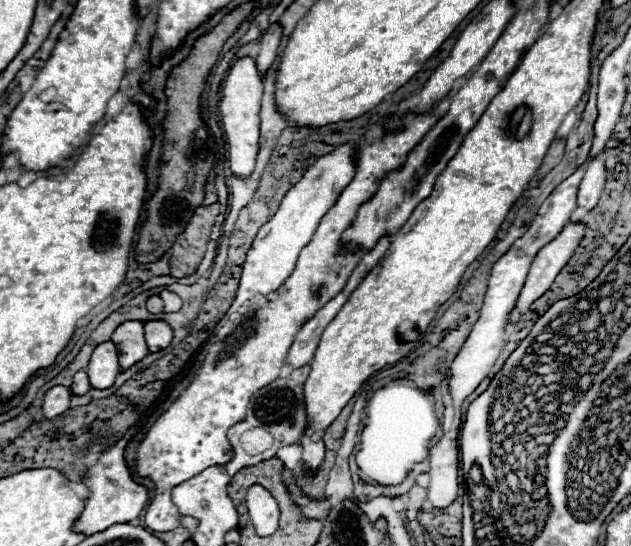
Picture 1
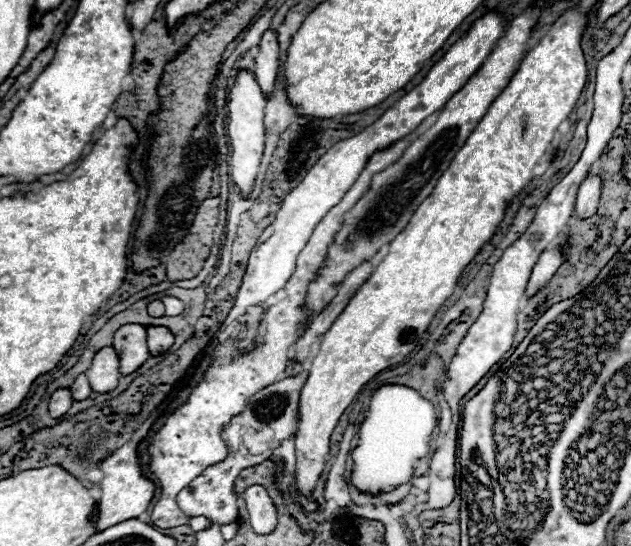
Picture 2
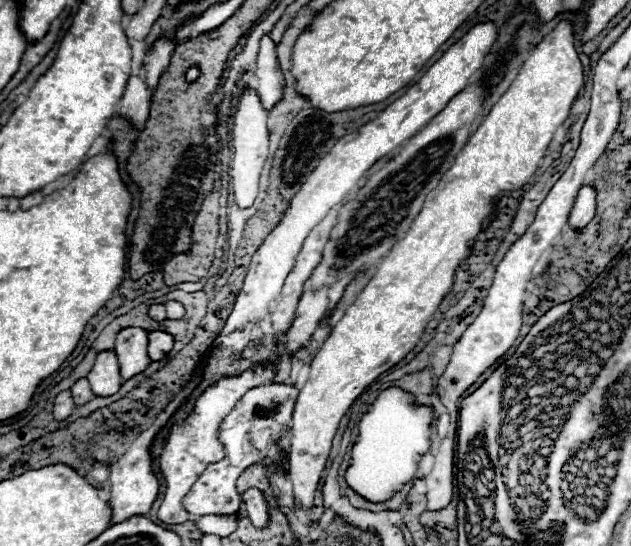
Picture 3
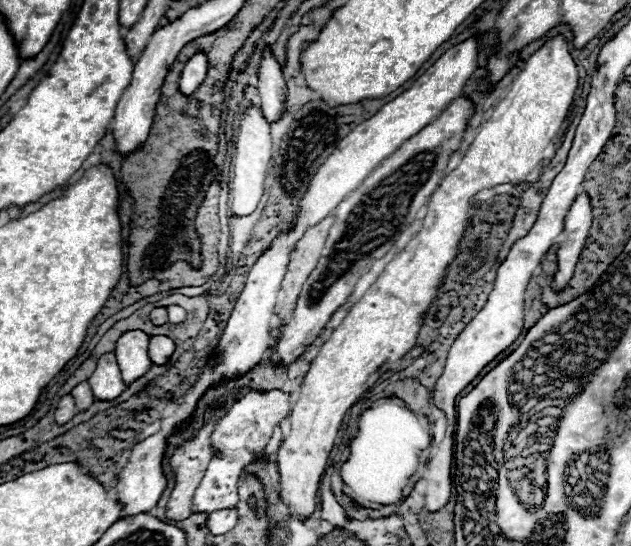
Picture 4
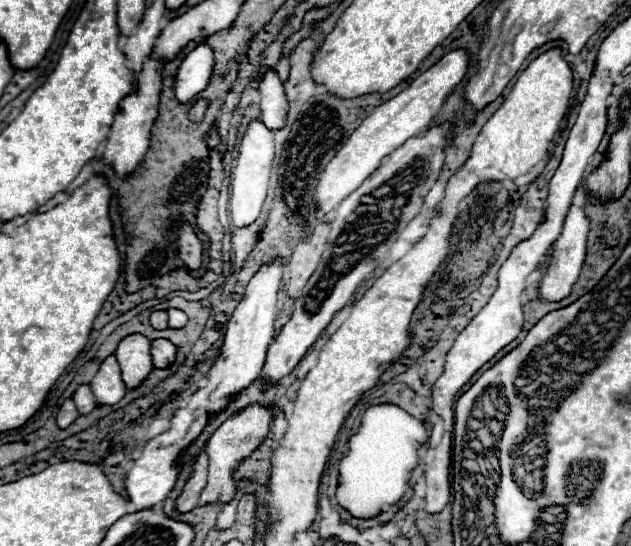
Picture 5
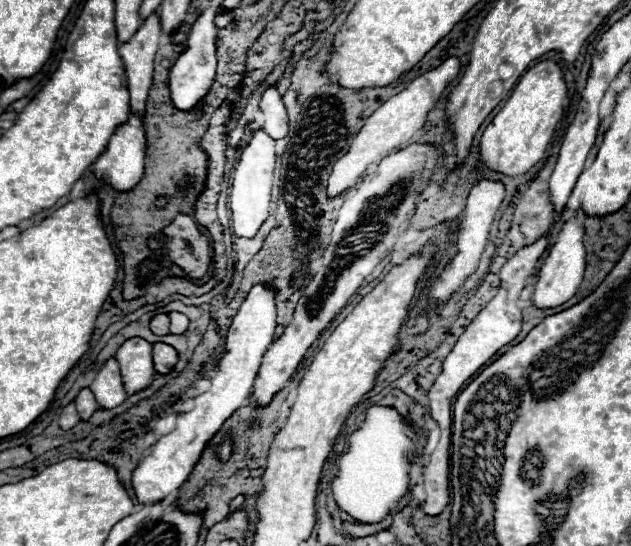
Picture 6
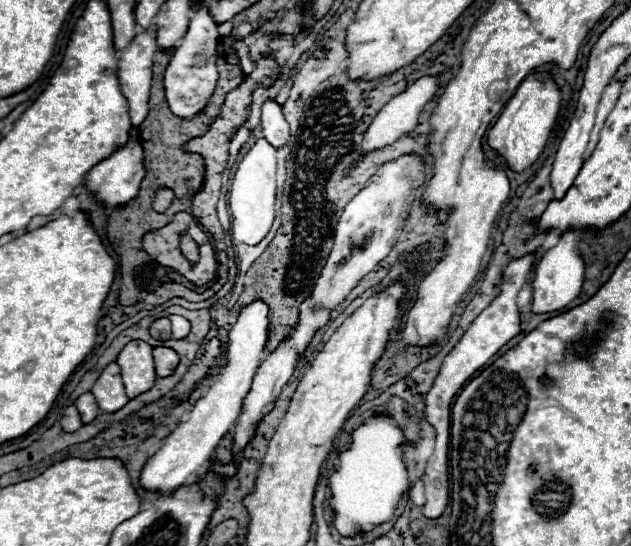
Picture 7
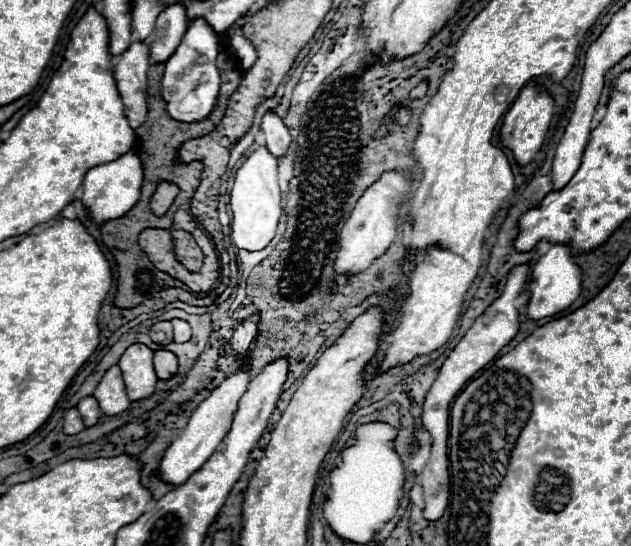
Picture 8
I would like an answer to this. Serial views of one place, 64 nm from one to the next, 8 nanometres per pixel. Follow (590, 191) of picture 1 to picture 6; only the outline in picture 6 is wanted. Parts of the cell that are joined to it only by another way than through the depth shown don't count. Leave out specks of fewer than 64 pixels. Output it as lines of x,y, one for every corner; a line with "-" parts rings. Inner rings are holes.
574,214
564,222
556,244
550,248
546,262
540,266
540,278
538,278
536,290
534,290
536,308
560,306
576,294
576,290
582,282
582,276
584,276
584,266
586,266
586,250
584,250
582,240
584,240
584,226
578,222
578,218

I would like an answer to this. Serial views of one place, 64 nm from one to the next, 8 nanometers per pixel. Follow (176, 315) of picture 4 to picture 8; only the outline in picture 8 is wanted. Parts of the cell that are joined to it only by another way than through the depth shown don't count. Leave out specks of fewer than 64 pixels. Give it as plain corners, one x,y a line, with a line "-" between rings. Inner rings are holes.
174,318
174,320
172,320
172,326
174,326
174,340
176,340
176,342
186,342
186,340
192,336
190,324
188,324
186,320

